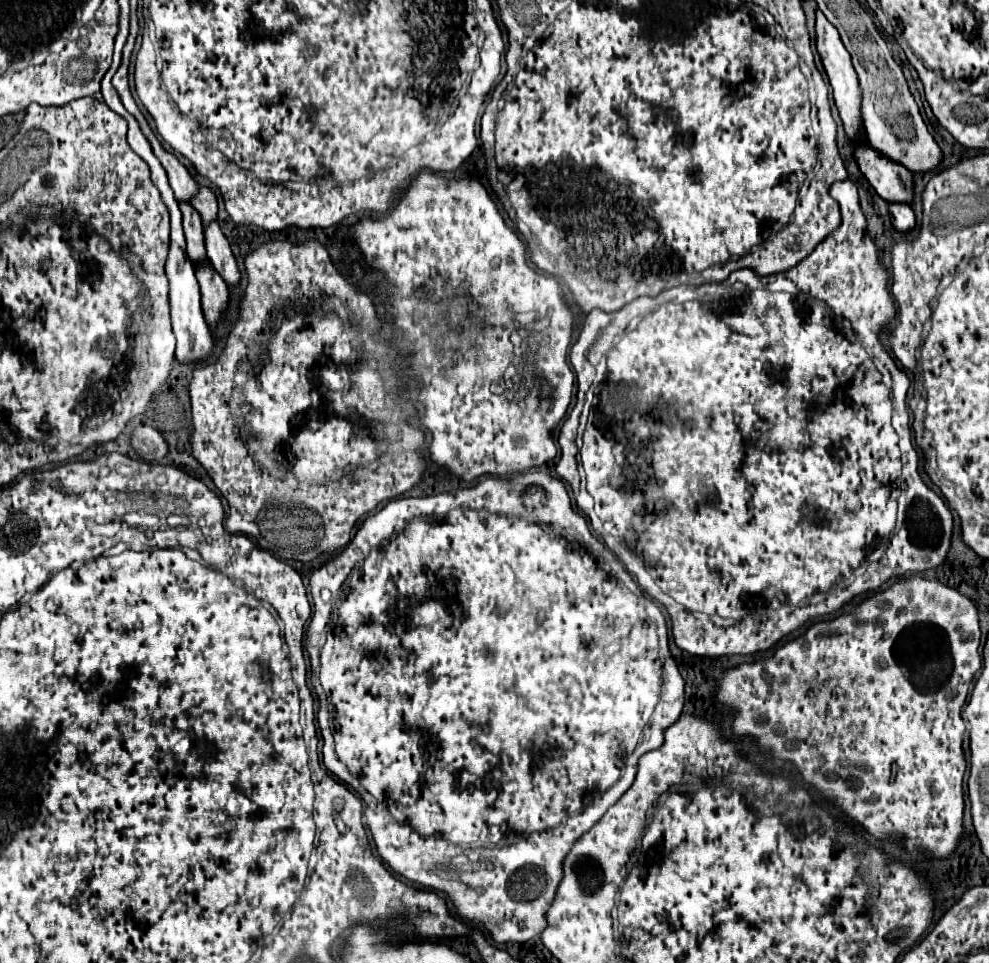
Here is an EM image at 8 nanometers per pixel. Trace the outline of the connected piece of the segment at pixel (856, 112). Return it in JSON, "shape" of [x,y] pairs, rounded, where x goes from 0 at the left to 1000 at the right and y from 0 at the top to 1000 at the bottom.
{"shape":[[[824,10],[824,46],[826,46],[826,54],[832,62],[832,69],[834,69],[834,75],[838,79],[838,87],[842,91],[842,102],[844,102],[844,108],[846,108],[846,114],[848,114],[848,120],[852,125],[852,131],[854,131],[854,137],[858,141],[858,145],[865,145],[867,139],[873,135],[873,125],[871,125],[871,106],[869,106],[869,100],[871,100],[871,93],[869,93],[869,87],[867,87],[867,77],[862,73],[862,66],[860,66],[860,58],[858,54],[854,52],[850,39],[848,39],[848,33],[842,25],[836,25],[836,19],[832,17],[832,12]]]}

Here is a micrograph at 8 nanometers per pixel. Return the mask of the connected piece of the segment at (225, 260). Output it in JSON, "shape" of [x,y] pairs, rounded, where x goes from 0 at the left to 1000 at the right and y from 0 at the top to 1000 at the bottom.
{"shape":[[[215,228],[213,233],[207,235],[207,258],[209,258],[209,268],[213,270],[215,278],[223,285],[223,289],[232,297],[240,295],[244,291],[244,285],[242,285],[238,266],[232,258],[232,251],[225,245],[219,228]]]}

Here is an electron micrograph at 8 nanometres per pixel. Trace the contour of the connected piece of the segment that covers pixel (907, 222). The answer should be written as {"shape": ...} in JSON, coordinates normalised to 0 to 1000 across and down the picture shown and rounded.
{"shape":[[[901,210],[899,212],[899,222],[901,222],[901,233],[911,241],[917,241],[925,235],[925,222],[923,222],[919,212]]]}

